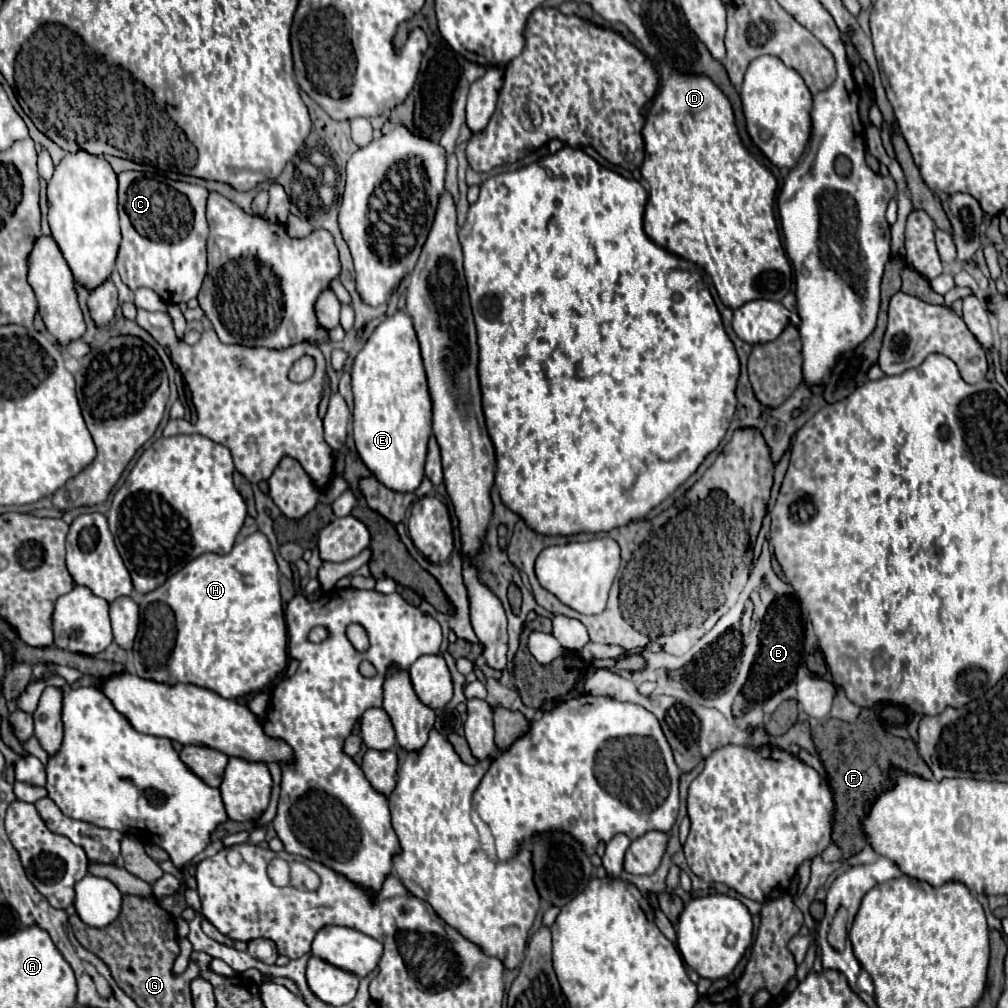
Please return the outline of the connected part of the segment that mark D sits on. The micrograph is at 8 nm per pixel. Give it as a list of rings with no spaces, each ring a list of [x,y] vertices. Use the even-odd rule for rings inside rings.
[[[673,72],[669,76],[669,80],[663,84],[661,92],[655,96],[655,100],[653,100],[653,104],[649,108],[645,130],[643,130],[643,138],[645,138],[645,162],[641,166],[641,174],[649,182],[649,202],[647,202],[647,210],[645,210],[645,216],[643,216],[643,226],[645,226],[647,236],[651,240],[655,240],[659,246],[663,246],[665,250],[669,250],[669,252],[673,252],[673,254],[677,254],[677,256],[681,256],[681,258],[701,266],[711,276],[713,286],[715,286],[721,302],[727,308],[737,310],[745,302],[751,302],[751,300],[757,300],[757,298],[781,302],[785,298],[785,294],[789,294],[791,288],[793,288],[793,268],[791,268],[791,262],[789,262],[789,258],[787,258],[787,254],[785,254],[785,250],[781,246],[779,227],[775,218],[775,212],[773,212],[777,180],[743,146],[743,142],[741,142],[741,138],[737,134],[733,108],[731,108],[727,96],[707,76],[683,76],[679,72]]]

